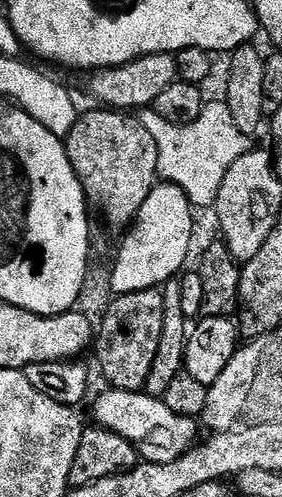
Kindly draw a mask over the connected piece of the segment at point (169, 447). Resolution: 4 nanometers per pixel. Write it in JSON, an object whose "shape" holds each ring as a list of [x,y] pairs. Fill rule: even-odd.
{"shape":[[[113,388],[107,389],[106,393],[100,395],[92,410],[95,420],[99,427],[112,430],[116,434],[120,434],[128,442],[132,442],[133,448],[138,452],[138,457],[143,463],[148,464],[167,464],[175,461],[176,458],[190,450],[197,441],[199,423],[189,416],[175,414],[169,410],[168,406],[162,403],[161,399],[149,396],[143,391],[122,391]]]}

